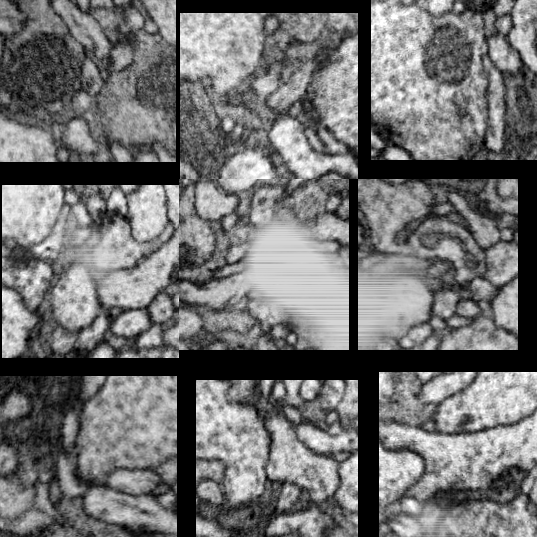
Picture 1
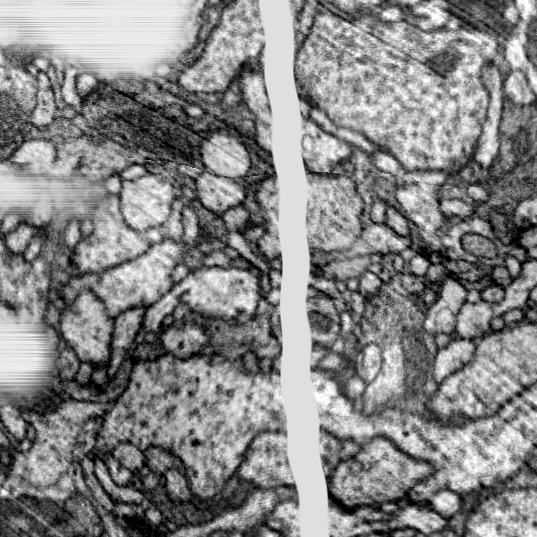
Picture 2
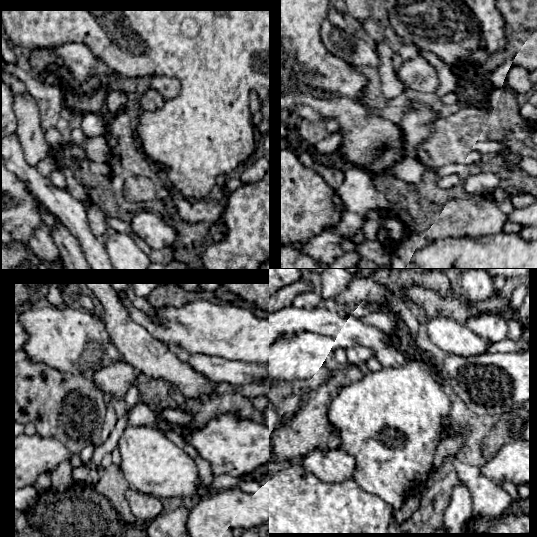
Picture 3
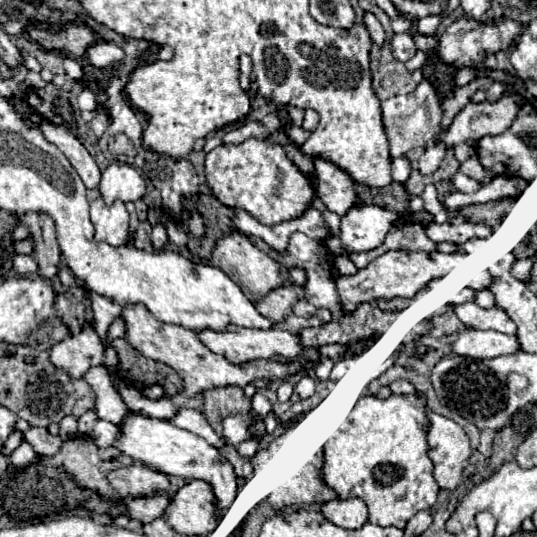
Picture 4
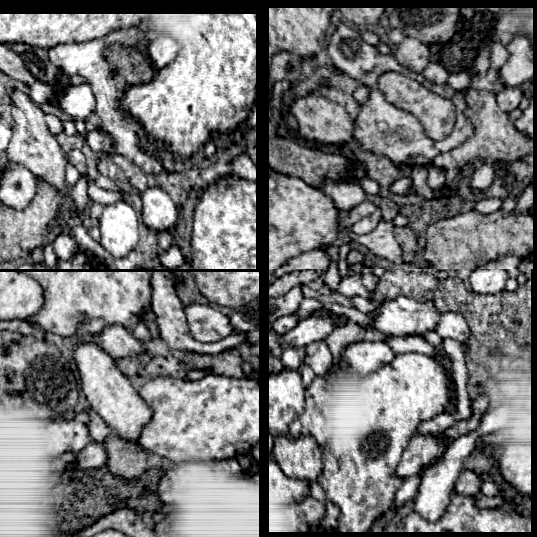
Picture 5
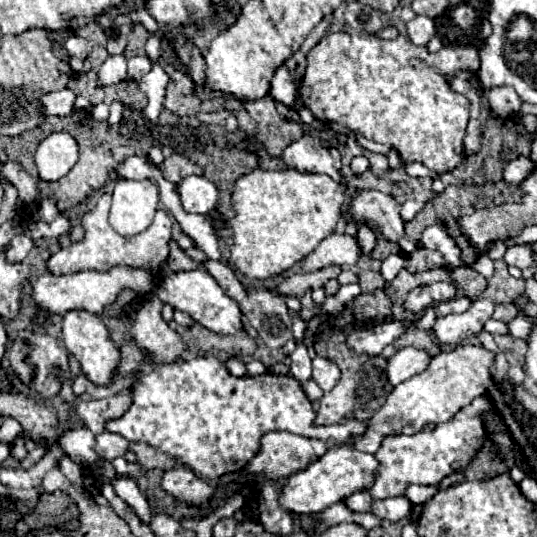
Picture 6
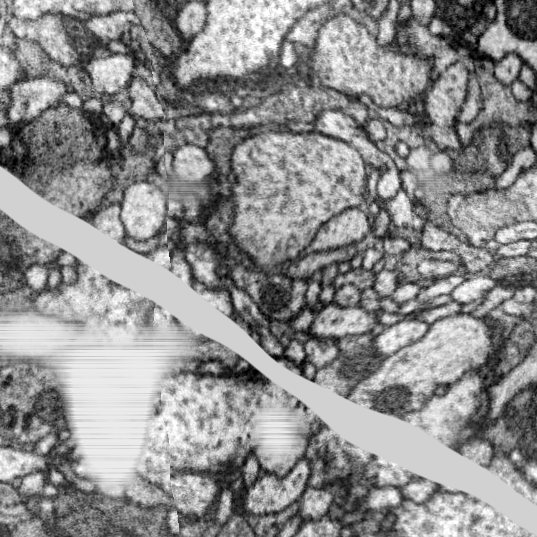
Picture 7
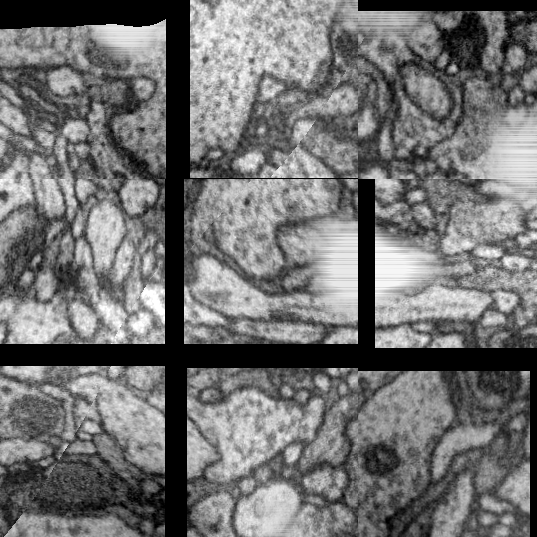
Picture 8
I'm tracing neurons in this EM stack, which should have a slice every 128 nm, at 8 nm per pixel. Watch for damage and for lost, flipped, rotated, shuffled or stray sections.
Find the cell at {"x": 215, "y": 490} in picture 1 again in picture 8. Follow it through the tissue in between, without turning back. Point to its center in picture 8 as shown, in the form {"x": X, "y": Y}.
{"x": 213, "y": 518}

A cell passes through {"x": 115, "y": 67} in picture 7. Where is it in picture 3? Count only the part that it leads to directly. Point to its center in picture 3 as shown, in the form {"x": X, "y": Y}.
{"x": 93, "y": 127}

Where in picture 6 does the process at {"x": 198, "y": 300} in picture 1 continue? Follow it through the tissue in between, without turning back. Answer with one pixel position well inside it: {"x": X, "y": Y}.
{"x": 195, "y": 292}

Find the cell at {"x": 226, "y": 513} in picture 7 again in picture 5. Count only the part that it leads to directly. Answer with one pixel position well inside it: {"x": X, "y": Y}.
{"x": 229, "y": 469}

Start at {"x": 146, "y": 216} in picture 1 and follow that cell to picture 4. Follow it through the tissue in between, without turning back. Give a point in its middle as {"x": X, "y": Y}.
{"x": 111, "y": 224}

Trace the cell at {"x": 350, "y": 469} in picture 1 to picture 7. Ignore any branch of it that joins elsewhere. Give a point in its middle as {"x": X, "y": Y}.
{"x": 268, "y": 495}

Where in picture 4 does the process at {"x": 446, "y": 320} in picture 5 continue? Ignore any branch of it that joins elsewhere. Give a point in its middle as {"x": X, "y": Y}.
{"x": 471, "y": 314}

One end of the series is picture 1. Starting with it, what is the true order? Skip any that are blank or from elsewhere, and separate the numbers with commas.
1, 2, 6, 7, 5, 8, 3, 4

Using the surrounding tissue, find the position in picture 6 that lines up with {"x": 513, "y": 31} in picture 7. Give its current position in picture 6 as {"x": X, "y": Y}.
{"x": 513, "y": 59}

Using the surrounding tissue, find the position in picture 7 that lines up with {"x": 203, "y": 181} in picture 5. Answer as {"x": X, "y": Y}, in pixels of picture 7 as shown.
{"x": 235, "y": 133}

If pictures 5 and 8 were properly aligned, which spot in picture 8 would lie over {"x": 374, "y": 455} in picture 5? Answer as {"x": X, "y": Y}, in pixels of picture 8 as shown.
{"x": 382, "y": 465}

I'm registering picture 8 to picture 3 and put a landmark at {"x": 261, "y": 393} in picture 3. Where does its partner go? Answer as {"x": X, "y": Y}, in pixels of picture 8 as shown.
{"x": 275, "y": 377}

